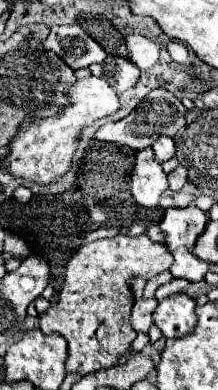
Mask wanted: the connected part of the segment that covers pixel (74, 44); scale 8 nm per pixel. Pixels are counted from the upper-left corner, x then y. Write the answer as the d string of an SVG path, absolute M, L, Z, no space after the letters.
M80 25L50 27L50 33L44 39L44 49L60 55L72 69L90 67L92 63L102 63L106 59L106 51Z

